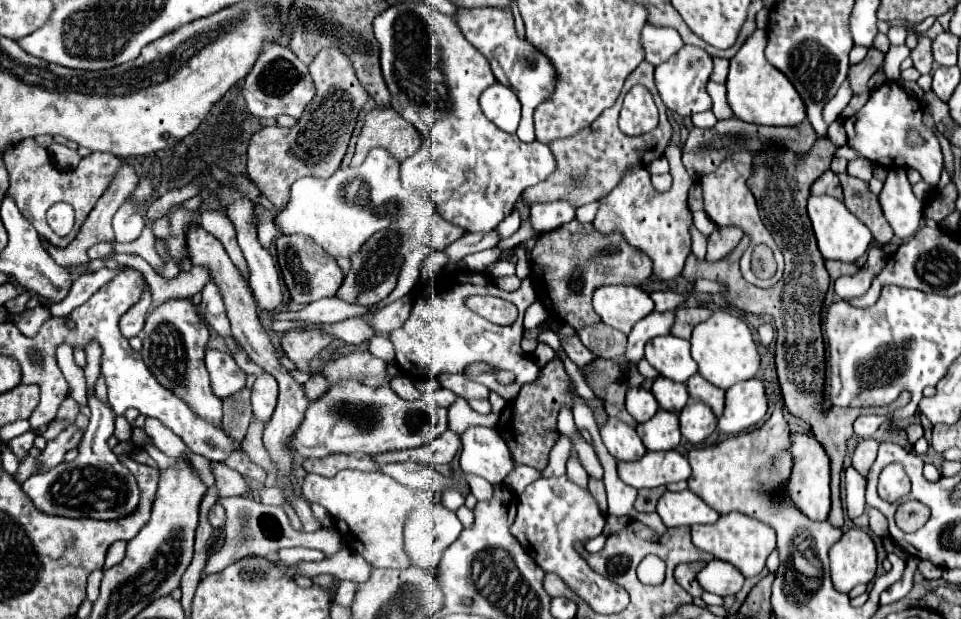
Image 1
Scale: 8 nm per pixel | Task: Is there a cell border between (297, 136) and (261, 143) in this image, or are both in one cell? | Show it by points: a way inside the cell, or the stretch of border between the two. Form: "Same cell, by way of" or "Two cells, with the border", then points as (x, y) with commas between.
Same cell, by way of (278, 136)

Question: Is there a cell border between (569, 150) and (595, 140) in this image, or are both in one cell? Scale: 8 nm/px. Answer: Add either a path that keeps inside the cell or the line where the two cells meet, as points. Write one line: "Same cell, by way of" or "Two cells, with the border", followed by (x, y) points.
Same cell, by way of (580, 155)

